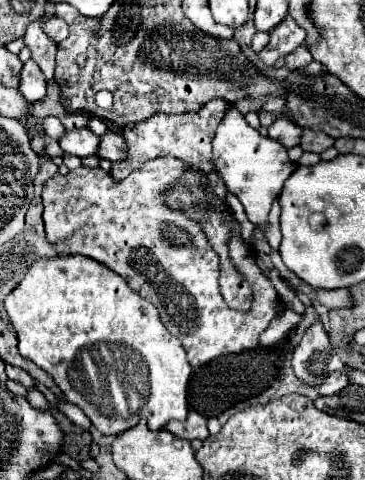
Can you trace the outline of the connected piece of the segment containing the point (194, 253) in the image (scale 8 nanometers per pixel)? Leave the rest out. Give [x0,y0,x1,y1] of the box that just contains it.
[43,156,277,368]

